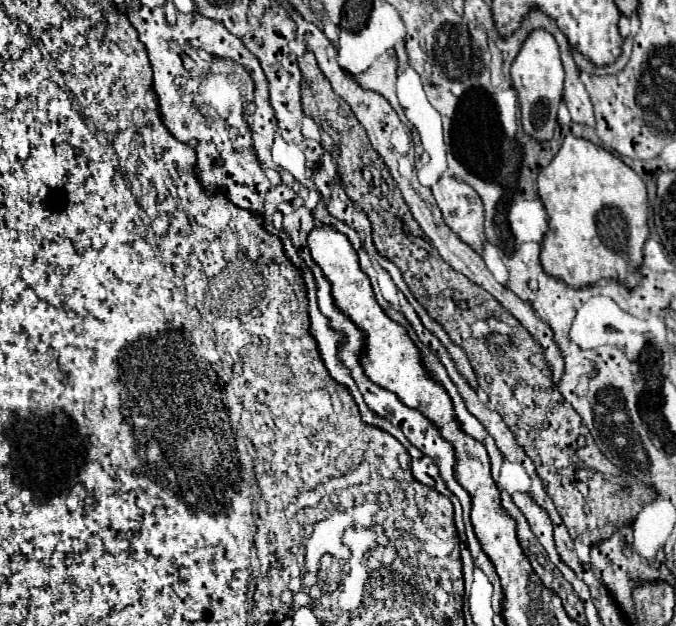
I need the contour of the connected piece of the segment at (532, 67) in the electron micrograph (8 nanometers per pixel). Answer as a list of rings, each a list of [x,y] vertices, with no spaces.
[[[532,30],[528,38],[522,42],[512,62],[510,74],[520,98],[524,130],[536,140],[552,138],[556,130],[556,110],[562,100],[562,86],[564,86],[564,68],[554,36],[546,30]]]

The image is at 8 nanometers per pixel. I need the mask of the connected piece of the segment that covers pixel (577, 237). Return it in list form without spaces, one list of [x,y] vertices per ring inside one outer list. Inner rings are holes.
[[[566,136],[560,152],[552,158],[552,162],[540,170],[538,174],[538,194],[540,194],[540,200],[544,202],[544,208],[548,212],[548,232],[544,236],[544,242],[542,242],[542,254],[540,254],[540,260],[542,260],[542,266],[548,274],[556,276],[556,278],[562,278],[568,286],[572,288],[582,288],[582,286],[588,286],[588,284],[598,284],[600,280],[620,280],[622,284],[626,284],[628,288],[634,288],[638,282],[640,282],[640,266],[642,266],[642,246],[648,238],[648,192],[646,192],[646,184],[642,182],[642,178],[630,168],[626,166],[618,156],[610,154],[608,150],[604,150],[602,146],[596,146],[584,138],[576,138],[576,136]]]

